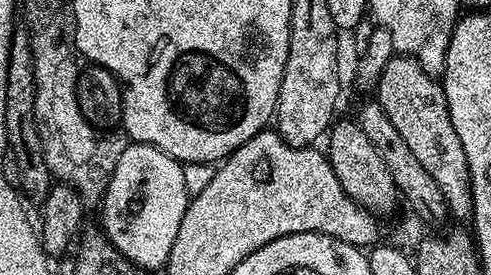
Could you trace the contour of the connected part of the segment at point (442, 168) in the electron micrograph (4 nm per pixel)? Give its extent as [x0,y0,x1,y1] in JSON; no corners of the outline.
[377,54,473,221]

